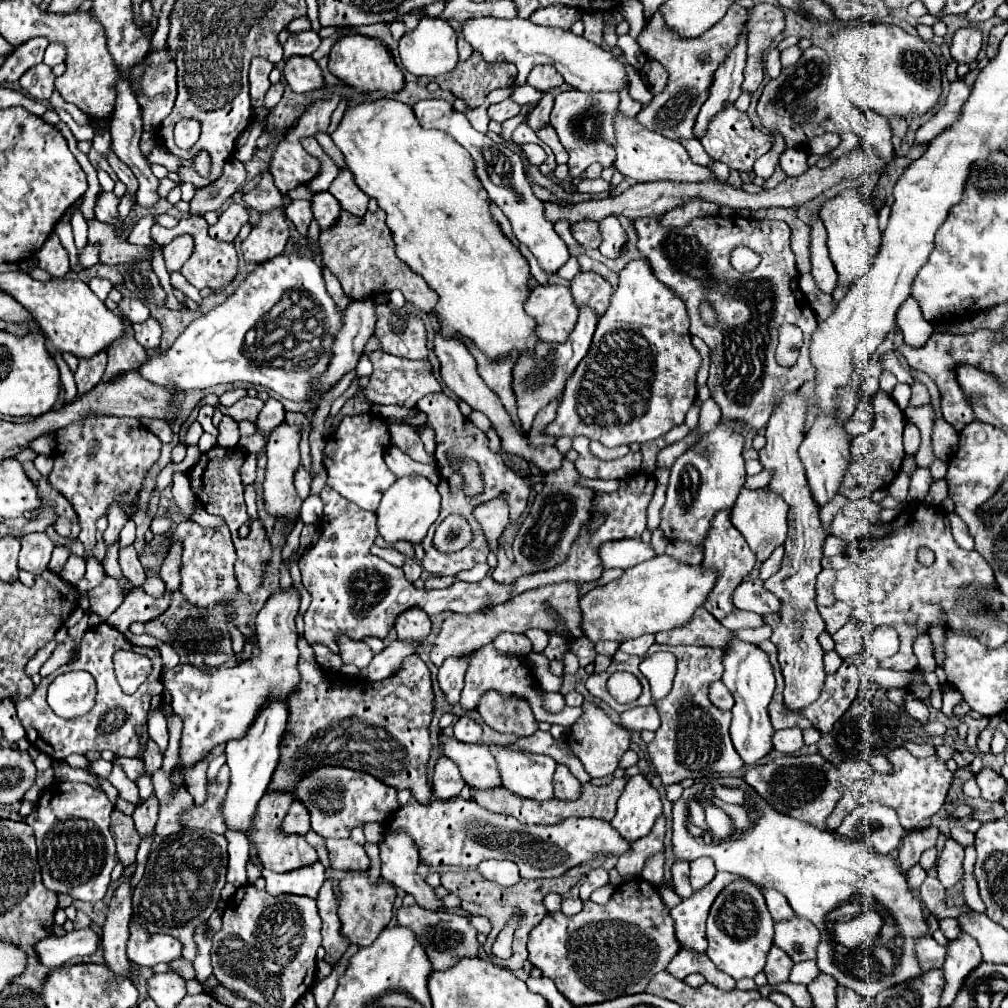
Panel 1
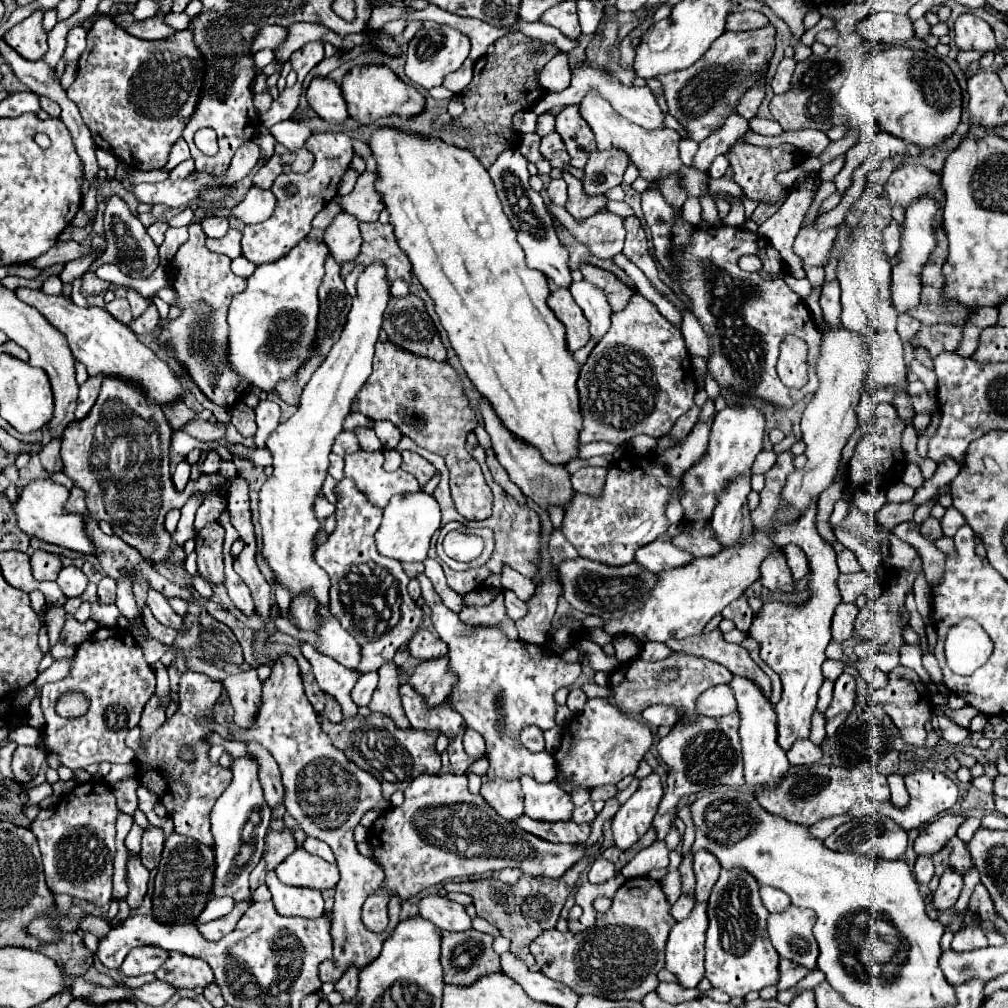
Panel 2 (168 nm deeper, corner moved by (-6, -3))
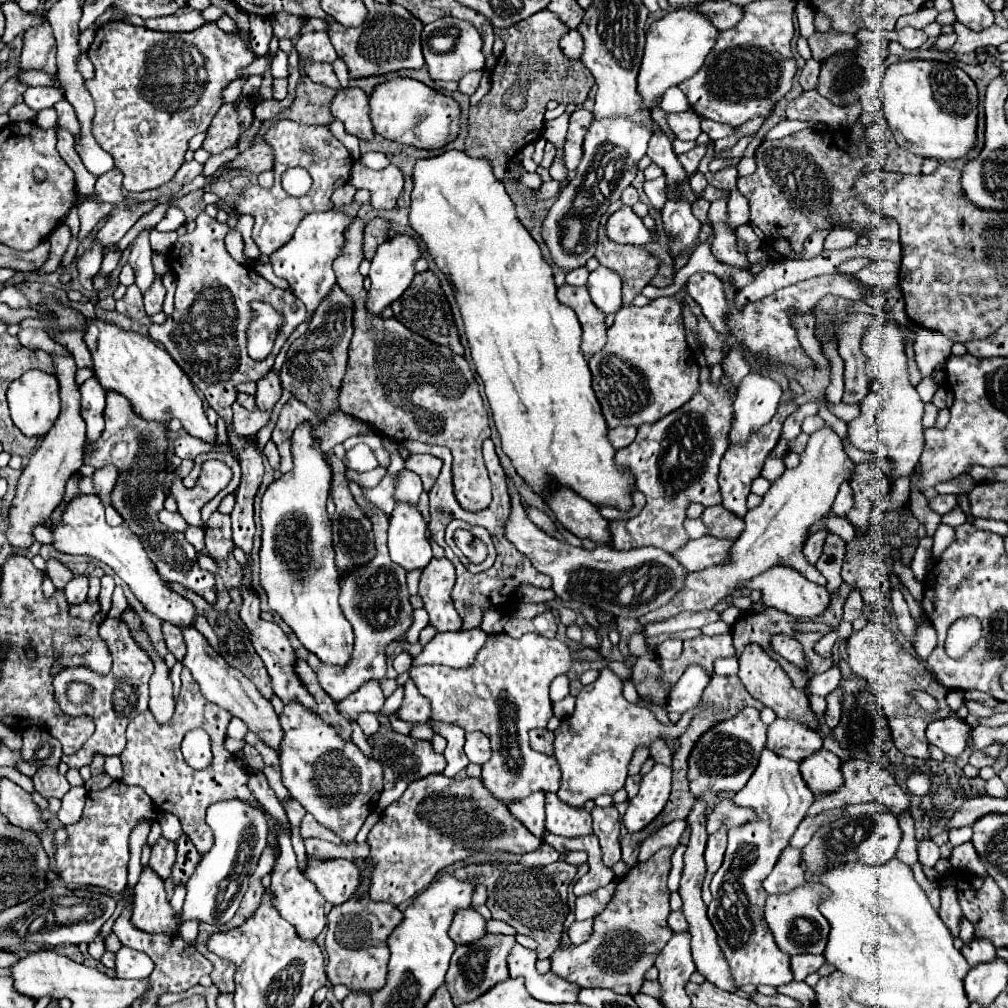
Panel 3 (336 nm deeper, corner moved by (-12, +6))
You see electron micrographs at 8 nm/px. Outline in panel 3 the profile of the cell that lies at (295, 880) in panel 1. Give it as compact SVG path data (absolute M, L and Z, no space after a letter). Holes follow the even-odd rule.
M281 834L277 840L279 840L279 856L277 856L275 868L271 872L271 876L273 876L271 890L275 894L275 906L277 906L279 914L287 922L291 922L303 938L317 938L319 932L327 926L327 916L323 910L325 898L321 898L321 892L315 888L315 884L309 882L299 872L297 862L295 862L295 852L291 846L291 834Z

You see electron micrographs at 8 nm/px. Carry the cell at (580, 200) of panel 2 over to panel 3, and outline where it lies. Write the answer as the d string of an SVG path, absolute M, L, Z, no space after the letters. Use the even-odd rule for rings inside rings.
M621 200L613 202L607 212L599 220L599 230L597 230L597 250L595 258L599 260L601 266L607 266L609 270L617 272L623 282L623 304L631 304L637 294L649 284L649 280L657 272L657 260L645 252L641 246L619 246L613 244L605 232L605 220L611 212L621 208Z

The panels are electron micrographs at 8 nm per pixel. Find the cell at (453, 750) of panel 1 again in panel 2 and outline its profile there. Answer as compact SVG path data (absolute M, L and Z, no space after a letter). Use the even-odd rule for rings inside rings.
M483 781L481 795L505 821L515 821L523 815L523 791L519 781L515 783Z

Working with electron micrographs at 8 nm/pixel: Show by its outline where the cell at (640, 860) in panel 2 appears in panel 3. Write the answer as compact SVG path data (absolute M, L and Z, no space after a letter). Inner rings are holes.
M677 820L671 824L665 824L665 828L651 834L643 844L639 852L639 862L647 862L657 850L661 848L675 848L679 844L679 838L685 830L685 820Z

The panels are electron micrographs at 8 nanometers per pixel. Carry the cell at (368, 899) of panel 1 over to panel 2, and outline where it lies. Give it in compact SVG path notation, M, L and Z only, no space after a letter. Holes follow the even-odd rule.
M289 655L277 661L271 677L263 685L263 705L259 711L259 719L255 719L255 727L251 731L231 731L235 741L257 741L261 743L277 761L283 777L285 797L283 805L291 817L297 819L301 829L325 841L337 859L337 867L341 871L341 881L335 887L335 905L331 911L331 939L333 939L333 961L323 961L319 965L319 979L323 983L337 983L341 975L349 967L363 969L371 961L375 961L381 953L383 941L393 933L399 923L401 901L391 897L389 901L389 927L383 933L371 933L361 921L361 905L365 899L381 887L383 871L381 867L363 857L355 849L353 829L359 825L361 817L373 809L383 807L387 801L381 795L379 781L373 779L371 773L361 771L353 761L345 757L343 751L333 747L327 733L321 729L319 715L313 711L311 703L303 693L303 681L299 675L297 661ZM313 763L313 767L309 767Z

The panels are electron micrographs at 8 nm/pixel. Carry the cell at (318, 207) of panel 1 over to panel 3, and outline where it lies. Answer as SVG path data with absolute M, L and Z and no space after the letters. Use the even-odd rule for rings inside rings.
M355 216L349 230L345 230L345 246L339 258L333 262L337 284L355 300L355 318L353 318L355 334L349 346L349 374L345 374L345 382L343 382L345 386L341 388L339 394L339 408L373 426L377 434L385 434L397 442L419 440L425 444L447 446L453 454L455 498L465 510L481 512L491 502L491 482L481 454L481 444L485 438L489 438L491 428L489 428L489 414L479 396L479 384L475 382L469 362L463 356L457 356L449 348L439 346L407 330L395 318L385 320L381 316L365 314L363 302L367 294L363 288L363 276L359 272L359 264L363 260L363 230L365 230L365 222L359 216Z

